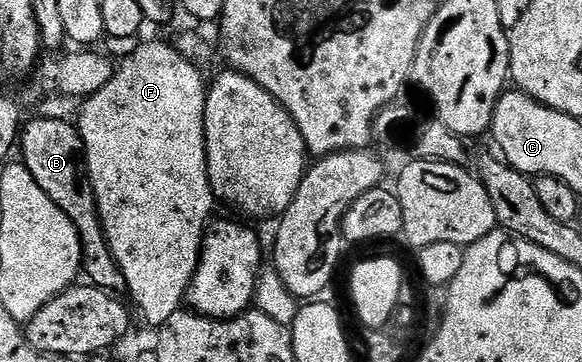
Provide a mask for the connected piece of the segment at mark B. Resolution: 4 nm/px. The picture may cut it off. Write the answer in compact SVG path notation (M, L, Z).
M40 117L23 126L18 138L19 152L24 152L23 168L54 199L54 203L74 223L80 236L82 254L82 273L97 289L107 289L120 295L127 290L126 275L113 255L104 234L104 220L100 217L100 208L96 202L96 193L86 172L86 154L84 138L77 126L68 121L59 121L56 117Z

